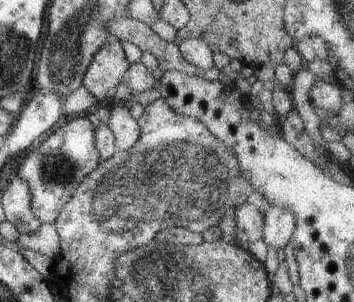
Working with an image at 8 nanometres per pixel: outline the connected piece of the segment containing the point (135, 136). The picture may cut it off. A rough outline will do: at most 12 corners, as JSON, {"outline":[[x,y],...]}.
{"outline":[[129,105],[110,110],[107,125],[121,152],[139,139]]}

